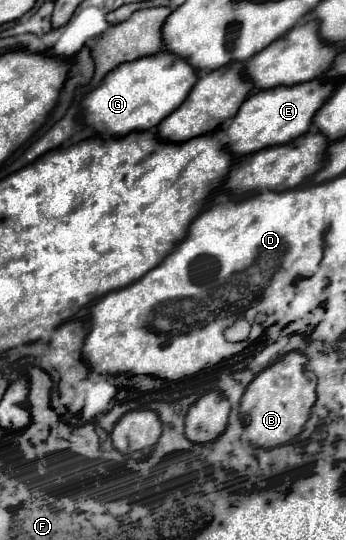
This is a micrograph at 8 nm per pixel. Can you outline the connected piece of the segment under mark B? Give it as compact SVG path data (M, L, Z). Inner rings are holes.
M292 351L288 355L284 355L280 361L276 361L274 365L270 365L268 369L264 369L246 389L246 393L242 395L242 403L240 403L240 413L246 419L246 437L250 441L250 445L254 447L262 447L262 449L272 449L272 447L280 447L288 441L292 441L304 427L304 423L310 417L310 409L316 403L316 375L308 369L308 359L306 355Z

